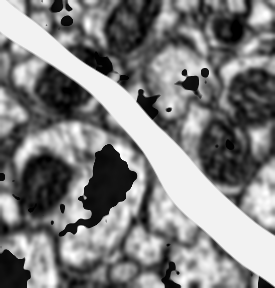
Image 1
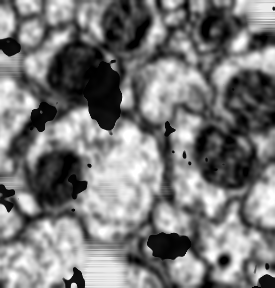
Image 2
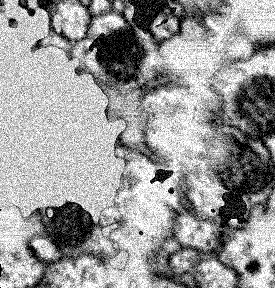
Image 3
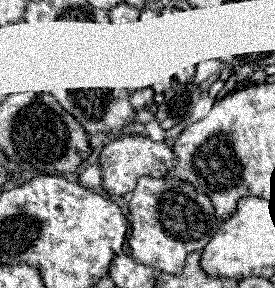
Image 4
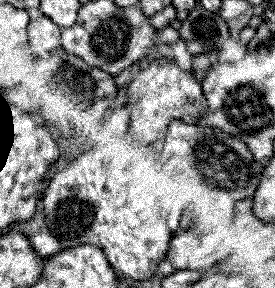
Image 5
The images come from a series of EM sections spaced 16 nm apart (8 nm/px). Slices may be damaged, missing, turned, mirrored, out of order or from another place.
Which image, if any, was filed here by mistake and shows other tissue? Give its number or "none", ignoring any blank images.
none

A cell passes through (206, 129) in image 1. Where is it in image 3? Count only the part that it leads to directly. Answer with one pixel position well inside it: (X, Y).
(228, 172)

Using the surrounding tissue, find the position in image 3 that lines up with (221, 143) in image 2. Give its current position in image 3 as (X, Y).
(236, 151)

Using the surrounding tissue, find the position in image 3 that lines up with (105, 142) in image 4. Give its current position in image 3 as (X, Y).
(140, 96)

